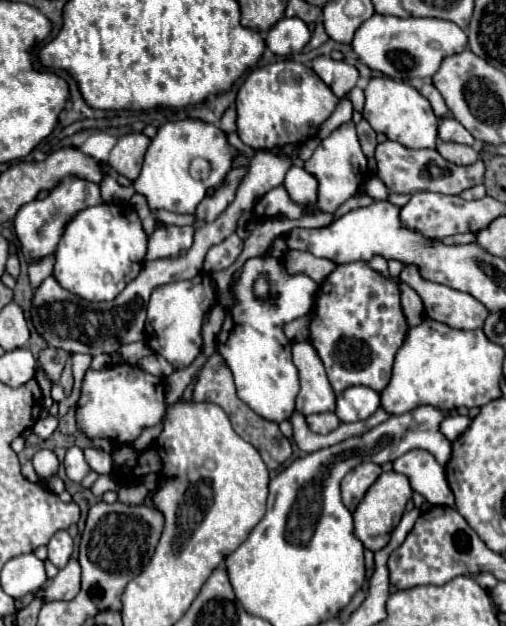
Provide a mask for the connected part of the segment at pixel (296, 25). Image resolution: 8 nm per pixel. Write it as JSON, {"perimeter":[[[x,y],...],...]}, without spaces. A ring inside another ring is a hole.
{"perimeter":[[[283,18],[269,30],[265,44],[273,54],[287,56],[293,52],[301,52],[301,48],[309,42],[309,38],[311,32],[303,20]]]}

